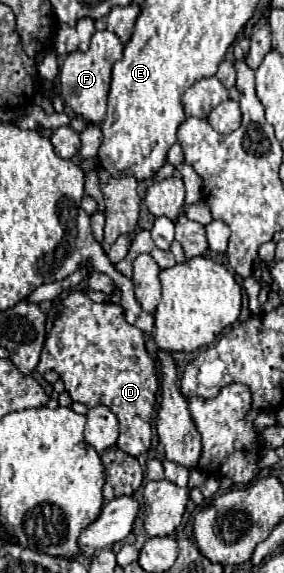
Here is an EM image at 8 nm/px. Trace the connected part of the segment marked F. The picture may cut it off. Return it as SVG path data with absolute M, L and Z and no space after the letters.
M96 31L90 41L90 49L86 53L70 53L60 69L60 97L72 107L72 111L90 121L92 125L100 125L106 117L106 101L110 91L110 73L112 65L122 57L122 41L110 31Z

